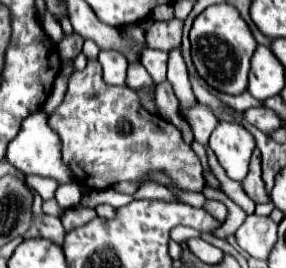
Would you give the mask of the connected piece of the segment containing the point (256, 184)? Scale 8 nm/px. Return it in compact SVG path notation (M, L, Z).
M259 149L253 151L251 165L249 165L249 173L247 173L247 177L243 179L241 185L243 185L245 193L247 193L255 203L265 203L265 201L269 201L269 197L267 197L267 193L265 193L263 179L261 179L261 153L259 153Z

